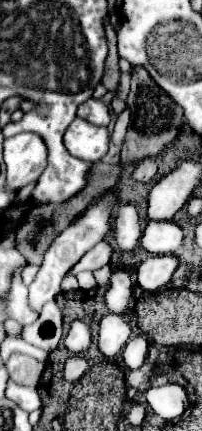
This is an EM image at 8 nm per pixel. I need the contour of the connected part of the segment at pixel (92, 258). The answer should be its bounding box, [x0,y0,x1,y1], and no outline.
[73,240,113,272]

